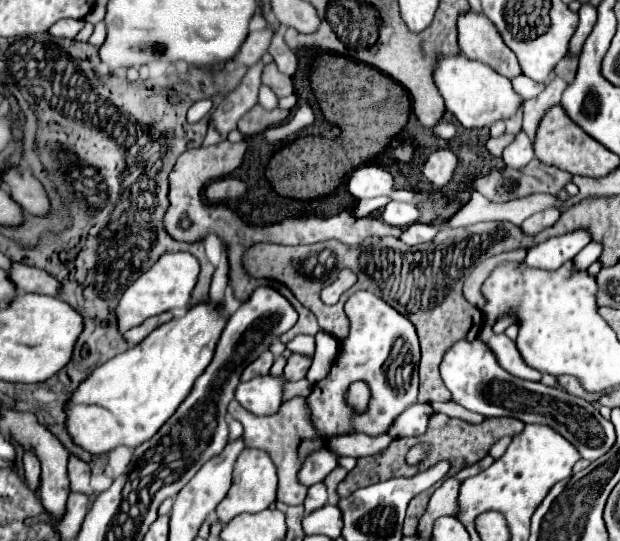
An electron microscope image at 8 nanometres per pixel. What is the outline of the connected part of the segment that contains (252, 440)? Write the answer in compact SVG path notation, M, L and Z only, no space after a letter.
M294 398L286 404L280 406L280 410L272 416L252 416L248 410L240 408L240 404L236 404L236 400L232 400L228 404L228 412L232 414L234 420L238 420L244 426L244 446L246 448L258 448L258 450L266 450L270 454L270 458L274 460L274 464L278 466L278 500L284 504L302 504L306 498L308 488L302 486L296 478L304 458L316 450L324 446L322 436L314 430L310 416L308 416L308 408L306 408L306 398Z

